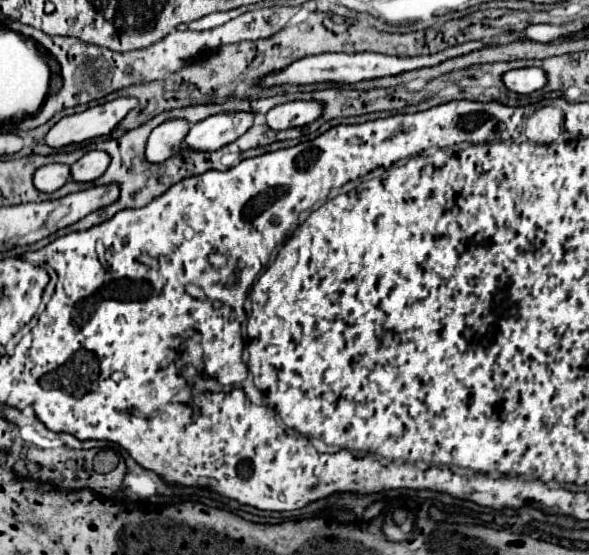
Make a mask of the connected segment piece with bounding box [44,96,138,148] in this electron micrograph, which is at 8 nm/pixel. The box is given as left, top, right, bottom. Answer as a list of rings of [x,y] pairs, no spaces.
[[[114,98],[110,102],[92,106],[80,114],[72,114],[62,118],[44,138],[44,142],[52,148],[60,148],[66,144],[76,144],[84,140],[92,140],[96,136],[110,134],[110,130],[132,110],[138,106],[138,98]]]

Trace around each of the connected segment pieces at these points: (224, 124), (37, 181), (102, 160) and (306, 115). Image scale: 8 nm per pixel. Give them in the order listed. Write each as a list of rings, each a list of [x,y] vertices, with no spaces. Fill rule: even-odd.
[[[224,112],[214,114],[198,124],[192,124],[186,136],[186,148],[220,150],[222,146],[240,138],[256,120],[254,112]]]
[[[46,164],[34,174],[34,186],[42,192],[54,192],[70,180],[68,164]]]
[[[92,150],[86,152],[78,162],[72,164],[72,180],[76,182],[92,182],[104,174],[104,170],[110,164],[108,152],[102,150]]]
[[[292,100],[274,106],[266,114],[266,124],[272,130],[286,130],[294,126],[306,126],[318,120],[324,112],[324,104],[320,100]]]

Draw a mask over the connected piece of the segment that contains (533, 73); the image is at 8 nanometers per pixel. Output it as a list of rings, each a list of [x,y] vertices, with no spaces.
[[[520,68],[504,74],[504,84],[518,94],[530,94],[534,90],[540,90],[544,88],[546,80],[548,78],[542,68]]]

